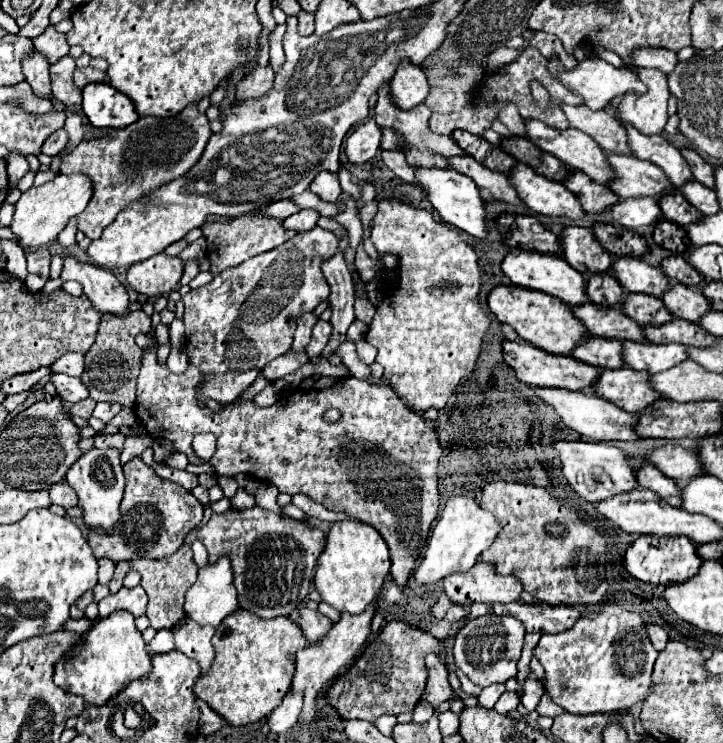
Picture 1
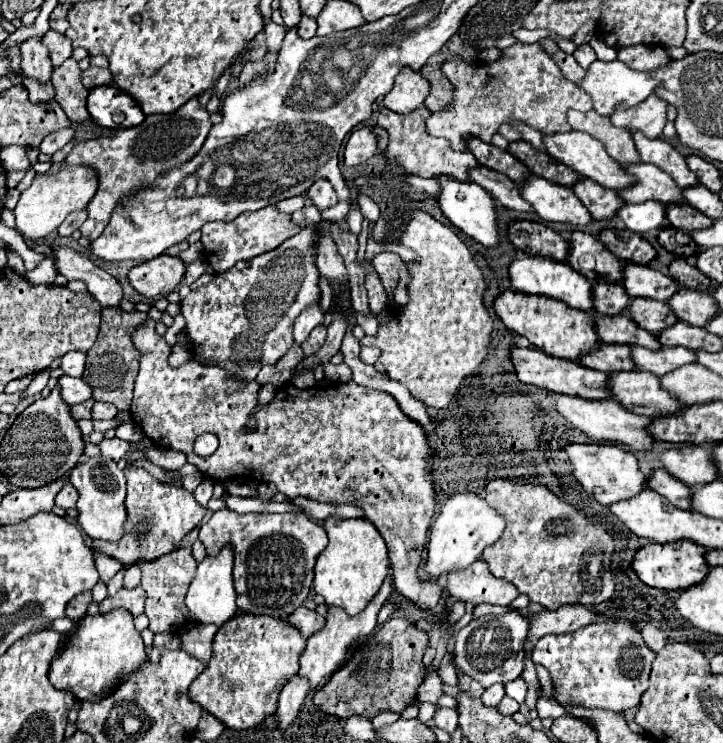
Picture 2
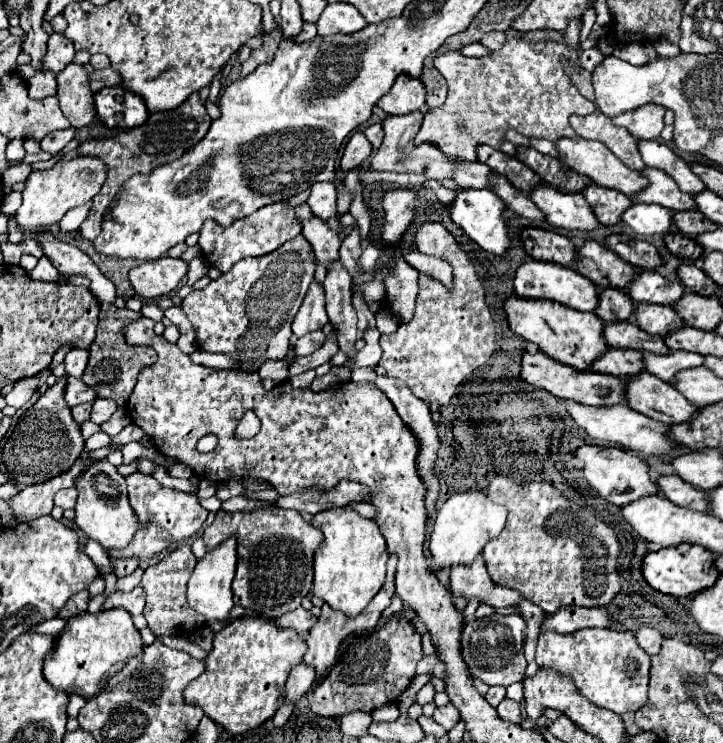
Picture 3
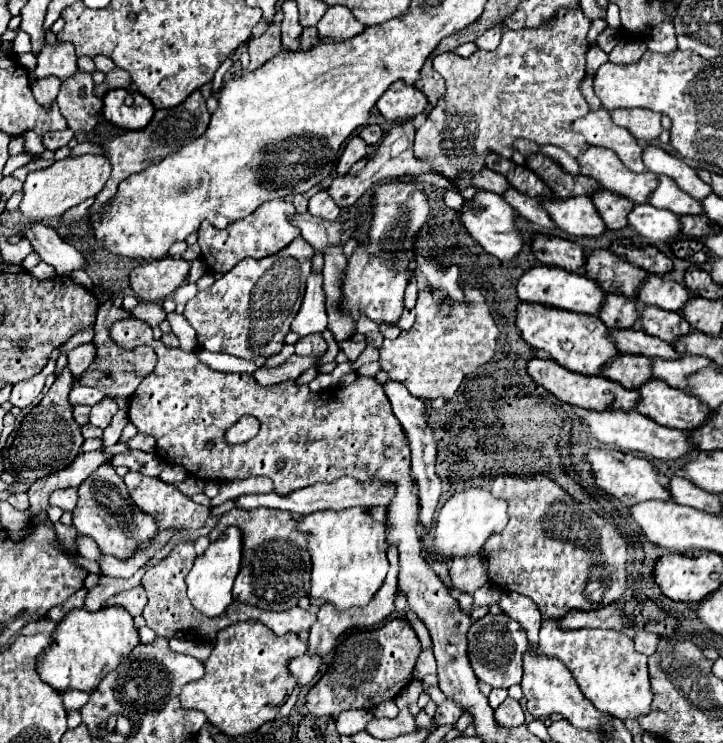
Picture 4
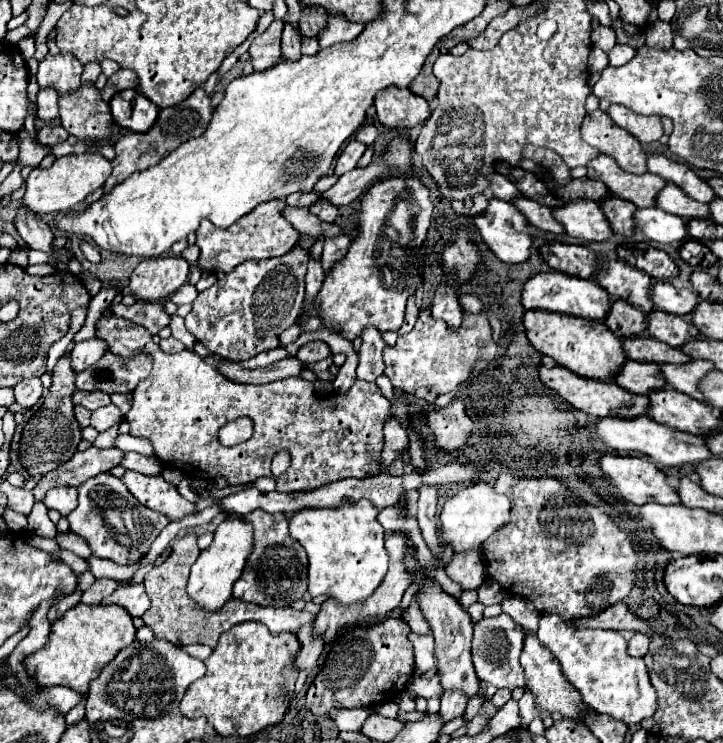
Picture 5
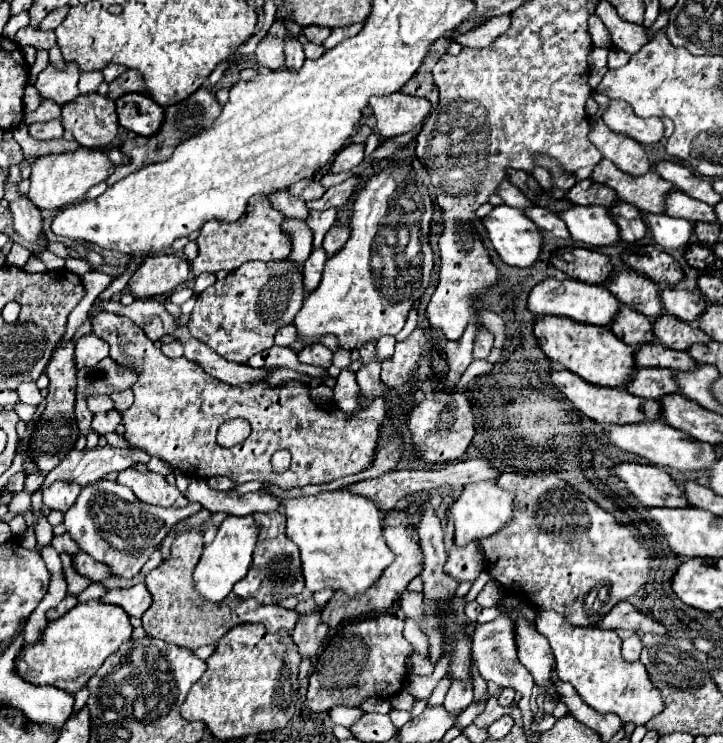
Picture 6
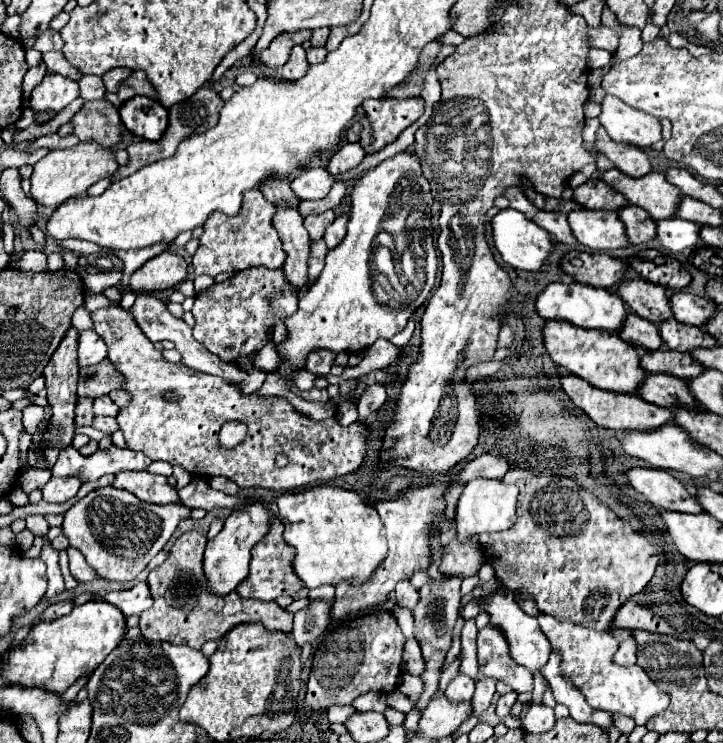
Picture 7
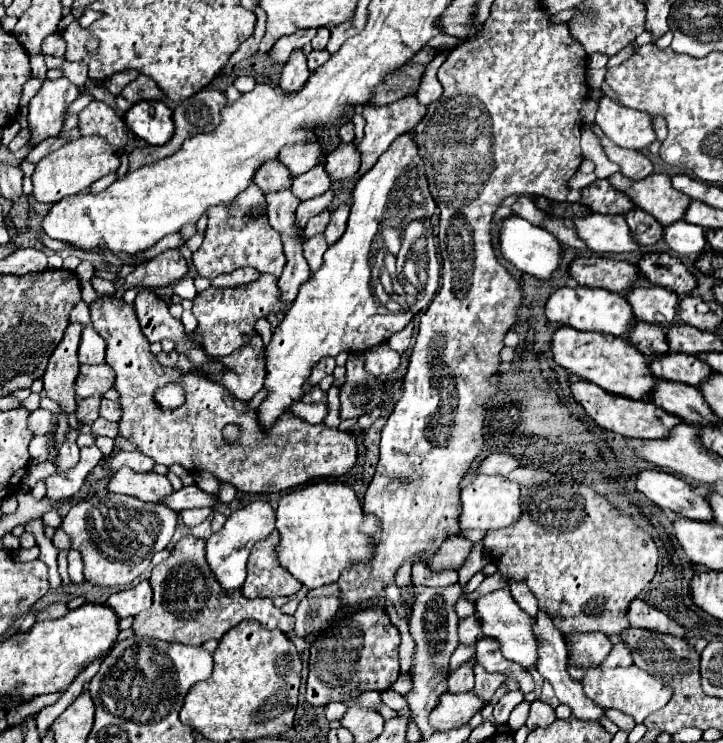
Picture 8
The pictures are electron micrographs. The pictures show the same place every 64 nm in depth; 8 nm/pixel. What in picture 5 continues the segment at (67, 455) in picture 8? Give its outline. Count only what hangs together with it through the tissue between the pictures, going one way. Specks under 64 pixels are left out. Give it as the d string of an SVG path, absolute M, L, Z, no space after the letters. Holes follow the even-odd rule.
M92 446L92 448L84 450L84 452L76 452L68 462L64 462L60 468L48 472L32 488L34 500L44 500L46 492L50 488L56 488L56 486L80 486L88 478L118 466L120 458L122 458L122 450L118 450L118 448L100 450L100 448Z

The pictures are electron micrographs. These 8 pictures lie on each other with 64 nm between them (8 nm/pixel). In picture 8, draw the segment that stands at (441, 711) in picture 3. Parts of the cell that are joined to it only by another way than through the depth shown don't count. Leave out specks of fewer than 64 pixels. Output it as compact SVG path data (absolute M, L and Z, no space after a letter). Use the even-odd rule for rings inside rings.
M464 662L456 672L450 674L448 692L460 694L460 692L472 692L472 688L474 688L474 672L468 666L468 662Z

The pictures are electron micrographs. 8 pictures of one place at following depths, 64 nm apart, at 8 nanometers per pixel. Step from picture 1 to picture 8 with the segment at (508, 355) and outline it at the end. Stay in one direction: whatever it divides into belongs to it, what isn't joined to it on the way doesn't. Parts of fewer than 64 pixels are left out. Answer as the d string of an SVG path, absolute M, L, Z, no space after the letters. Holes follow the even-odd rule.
M570 382L570 392L572 392L574 400L586 410L586 414L598 426L612 430L616 434L622 434L626 438L664 438L664 436L668 436L670 428L680 422L680 420L676 420L676 416L668 416L668 412L660 410L658 406L654 406L650 402L644 402L644 400L640 402L640 400L626 398L626 396L610 394L592 382Z

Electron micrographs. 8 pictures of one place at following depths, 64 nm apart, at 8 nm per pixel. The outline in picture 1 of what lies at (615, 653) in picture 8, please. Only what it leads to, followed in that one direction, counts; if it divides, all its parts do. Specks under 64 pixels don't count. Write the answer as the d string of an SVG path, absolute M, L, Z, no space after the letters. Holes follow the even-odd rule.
M652 624L652 626L648 626L648 638L656 650L664 650L664 646L668 642L668 632L662 626Z

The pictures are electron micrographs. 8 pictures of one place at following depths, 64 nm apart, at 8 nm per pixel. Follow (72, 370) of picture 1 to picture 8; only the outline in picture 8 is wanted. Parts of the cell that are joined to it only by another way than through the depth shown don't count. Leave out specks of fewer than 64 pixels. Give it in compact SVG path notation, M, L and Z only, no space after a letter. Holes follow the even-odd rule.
M86 326L82 330L82 340L78 348L80 364L102 364L104 354L106 354L104 348L106 348L106 342L102 340L102 336L96 334L92 326Z

